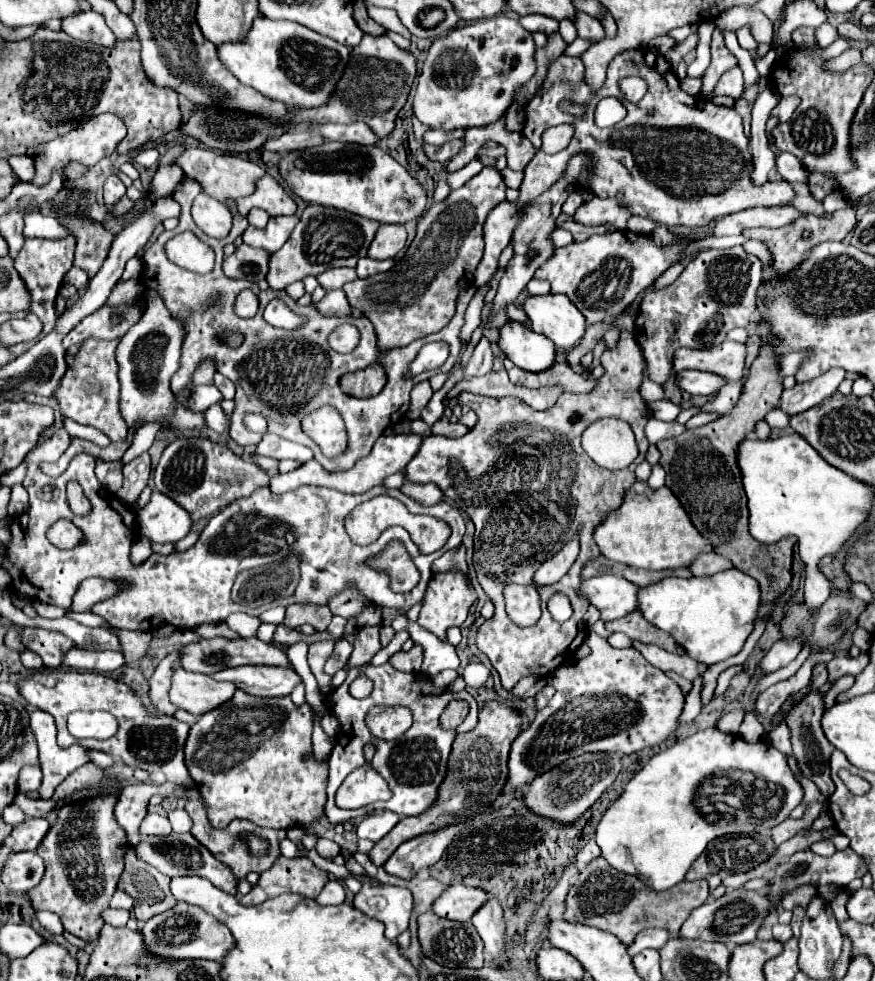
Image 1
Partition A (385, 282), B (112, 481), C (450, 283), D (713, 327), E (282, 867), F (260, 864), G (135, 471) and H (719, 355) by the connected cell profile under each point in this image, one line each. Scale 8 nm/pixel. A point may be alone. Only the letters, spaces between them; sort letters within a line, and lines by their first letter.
A C
B
D
E
F
G
H

